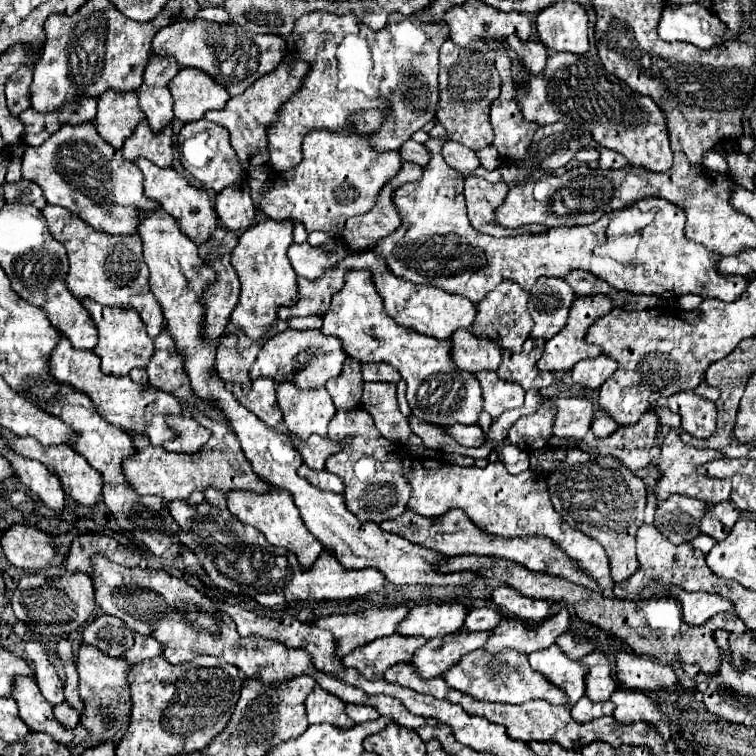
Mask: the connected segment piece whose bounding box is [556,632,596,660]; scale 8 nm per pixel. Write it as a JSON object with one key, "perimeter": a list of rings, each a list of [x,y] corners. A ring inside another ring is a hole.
{"perimeter":[[[572,632],[562,634],[562,638],[558,638],[556,644],[566,650],[566,656],[576,658],[576,660],[580,660],[580,658],[584,658],[584,656],[588,656],[588,654],[592,654],[596,650],[594,642],[590,642],[590,640],[582,640],[580,642],[578,638],[574,638]]]}

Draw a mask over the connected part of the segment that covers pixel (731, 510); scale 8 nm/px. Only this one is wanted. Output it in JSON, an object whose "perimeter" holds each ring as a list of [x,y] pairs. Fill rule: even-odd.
{"perimeter":[[[722,502],[722,504],[716,504],[716,506],[708,506],[708,510],[712,510],[712,514],[718,516],[718,520],[720,520],[724,526],[728,526],[728,528],[732,528],[734,522],[736,522],[736,518],[740,516],[740,510],[734,508],[730,502]]]}

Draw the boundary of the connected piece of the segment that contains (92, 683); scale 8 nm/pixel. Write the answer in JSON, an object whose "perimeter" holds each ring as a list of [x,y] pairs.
{"perimeter":[[[82,644],[78,650],[76,668],[80,674],[80,698],[84,702],[80,724],[100,740],[112,738],[114,742],[118,742],[126,732],[126,726],[130,724],[130,690],[126,678],[130,668],[128,662],[124,658],[112,658],[94,646]]]}

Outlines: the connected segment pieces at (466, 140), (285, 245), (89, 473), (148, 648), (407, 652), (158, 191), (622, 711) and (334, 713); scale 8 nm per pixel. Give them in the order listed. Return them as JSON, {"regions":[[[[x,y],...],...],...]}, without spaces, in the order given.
{"regions":[[[[446,40],[440,48],[440,102],[436,118],[448,130],[450,140],[472,150],[482,150],[494,140],[490,126],[490,104],[500,94],[500,76],[492,60],[492,52],[468,50],[450,40]]],[[[264,218],[240,236],[238,246],[234,248],[234,254],[232,254],[232,262],[242,282],[242,290],[240,290],[240,300],[234,308],[234,314],[230,316],[230,324],[226,326],[224,334],[230,334],[232,330],[242,328],[248,338],[258,342],[272,328],[276,320],[276,308],[286,304],[290,306],[298,300],[296,274],[286,256],[286,250],[290,248],[294,238],[292,230],[294,230],[294,222],[290,220],[278,222],[272,218]]],[[[8,436],[8,446],[18,452],[24,458],[32,458],[42,462],[52,474],[58,476],[58,480],[64,484],[64,492],[66,496],[74,498],[78,504],[82,506],[94,506],[100,500],[102,494],[102,476],[86,462],[84,456],[80,456],[78,452],[70,450],[68,444],[58,444],[58,446],[44,446],[40,444],[36,438],[10,438]]],[[[136,634],[134,646],[130,648],[130,652],[126,652],[126,660],[130,664],[134,664],[144,658],[154,658],[160,654],[162,654],[162,646],[158,644],[158,640],[152,634]]],[[[392,634],[386,638],[378,638],[378,642],[370,642],[370,646],[360,646],[358,650],[346,654],[342,662],[344,666],[360,670],[366,678],[382,678],[382,674],[390,666],[394,666],[396,662],[408,662],[414,652],[426,642],[428,640],[420,636]]],[[[136,158],[134,164],[144,174],[144,194],[146,194],[146,198],[156,200],[162,206],[162,210],[166,210],[178,222],[180,230],[190,240],[194,240],[196,244],[206,242],[206,238],[210,238],[210,232],[218,226],[218,216],[216,216],[216,212],[210,204],[210,196],[202,188],[188,184],[188,180],[182,174],[178,174],[174,168],[158,168],[156,164],[152,164],[146,158]]],[[[616,690],[612,694],[612,702],[616,704],[614,718],[622,724],[634,724],[634,722],[650,722],[652,726],[658,728],[658,732],[668,738],[670,736],[670,726],[666,714],[660,712],[658,702],[646,696],[644,692],[638,690]]],[[[318,684],[314,686],[314,690],[310,692],[310,696],[306,698],[304,704],[306,704],[306,716],[308,716],[310,724],[328,722],[338,728],[354,726],[354,722],[348,718],[346,710],[344,710],[346,704],[338,696],[320,688]]]]}

